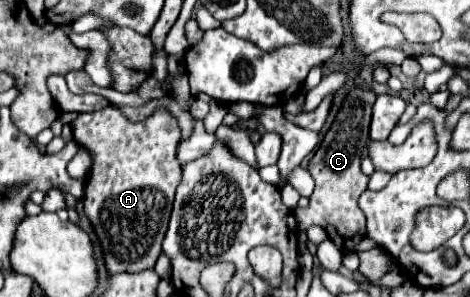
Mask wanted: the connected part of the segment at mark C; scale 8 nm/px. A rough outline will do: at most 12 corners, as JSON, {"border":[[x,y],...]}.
{"border":[[353,88],[309,160],[309,208],[343,254],[365,236],[357,206],[375,92]]}

